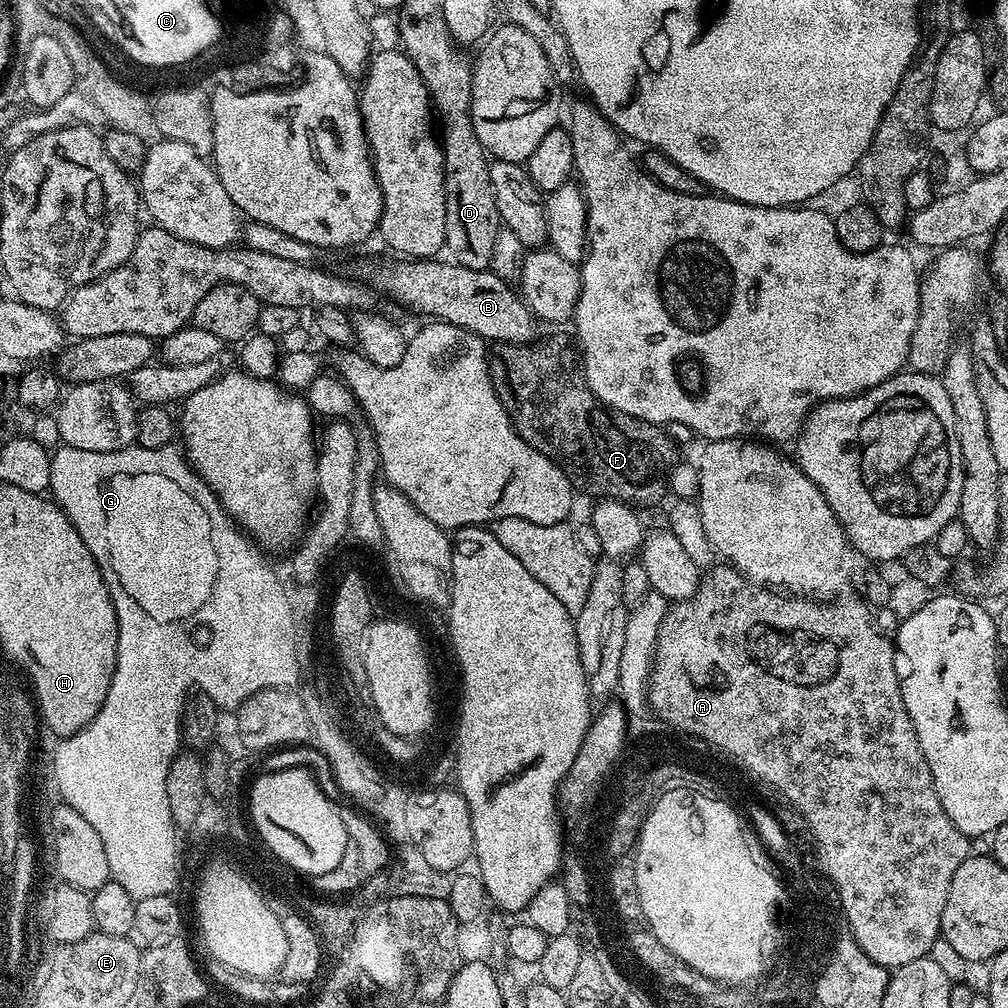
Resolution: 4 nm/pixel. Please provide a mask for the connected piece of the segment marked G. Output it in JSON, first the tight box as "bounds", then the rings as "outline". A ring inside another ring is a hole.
{"bounds":[50,446,296,900],"outline":[[[60,446],[57,452],[51,453],[50,464],[50,496],[60,509],[70,518],[70,522],[78,530],[82,542],[90,550],[94,562],[100,568],[102,578],[110,590],[112,604],[116,607],[118,618],[118,654],[116,655],[116,669],[112,675],[112,685],[98,710],[98,714],[80,732],[73,736],[61,739],[64,749],[56,755],[56,776],[62,782],[67,807],[78,810],[82,818],[94,818],[94,823],[100,826],[98,838],[102,838],[102,846],[106,846],[106,858],[108,871],[111,879],[118,881],[137,900],[142,898],[154,898],[165,896],[165,893],[176,879],[175,852],[173,852],[172,824],[169,824],[169,804],[162,800],[150,800],[150,794],[154,790],[154,772],[168,766],[168,758],[176,759],[182,752],[182,732],[179,727],[160,728],[160,712],[180,712],[180,703],[184,687],[189,684],[203,685],[208,689],[216,700],[221,704],[236,704],[237,700],[244,699],[252,689],[266,690],[274,684],[287,684],[296,676],[296,660],[293,659],[292,639],[289,635],[289,612],[284,596],[276,585],[276,580],[269,575],[268,569],[260,563],[260,557],[256,552],[245,544],[243,536],[233,531],[232,525],[228,524],[224,516],[221,516],[218,507],[218,498],[208,487],[201,487],[193,476],[189,475],[188,469],[191,464],[175,447],[166,448],[142,448],[133,446],[114,450],[113,452],[95,452],[94,450],[78,450]],[[138,472],[162,472],[164,476],[176,480],[192,498],[198,502],[198,512],[192,512],[192,504],[184,504],[184,496],[176,496],[176,488],[168,488],[168,480],[134,480]],[[200,512],[206,512],[212,516],[212,528],[208,528],[208,536],[200,536]]]}

